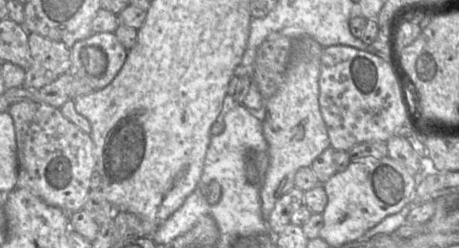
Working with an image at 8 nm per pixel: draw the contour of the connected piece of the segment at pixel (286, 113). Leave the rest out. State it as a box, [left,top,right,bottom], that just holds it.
[259,37,330,221]

